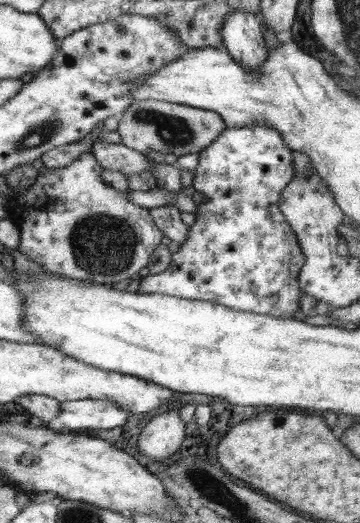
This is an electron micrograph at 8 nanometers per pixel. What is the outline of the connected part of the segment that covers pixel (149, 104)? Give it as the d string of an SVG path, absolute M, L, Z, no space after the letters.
M136 100L119 118L120 143L137 152L159 151L168 158L200 153L227 128L219 113L162 100Z

